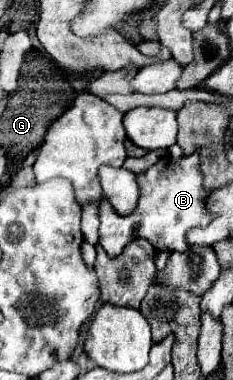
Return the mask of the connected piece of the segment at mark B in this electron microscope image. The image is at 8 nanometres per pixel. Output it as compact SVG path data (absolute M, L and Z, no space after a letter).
M198 154L184 156L180 162L174 162L172 158L162 158L158 164L140 172L136 178L140 186L140 200L132 214L128 216L114 214L108 200L102 198L100 208L98 208L98 218L100 218L98 244L106 250L110 258L116 258L122 252L122 248L134 238L148 240L156 250L186 252L188 244L186 244L184 234L190 228L206 226L212 220L212 214L208 214L204 208L208 194L202 188L202 174L198 170Z

